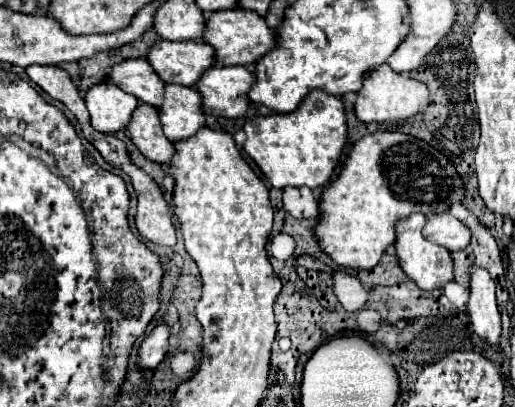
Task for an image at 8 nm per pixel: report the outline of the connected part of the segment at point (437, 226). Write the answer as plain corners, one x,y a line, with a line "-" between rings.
448,212
448,214
434,214
428,218
424,226
424,238
444,246
450,252
458,252
468,246
472,234
468,226
464,226

